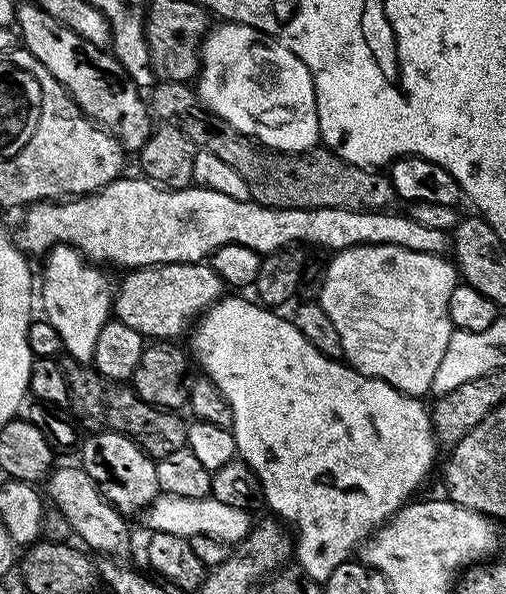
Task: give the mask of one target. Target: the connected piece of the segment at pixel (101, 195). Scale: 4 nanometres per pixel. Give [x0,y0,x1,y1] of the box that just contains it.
[20,178,450,270]

